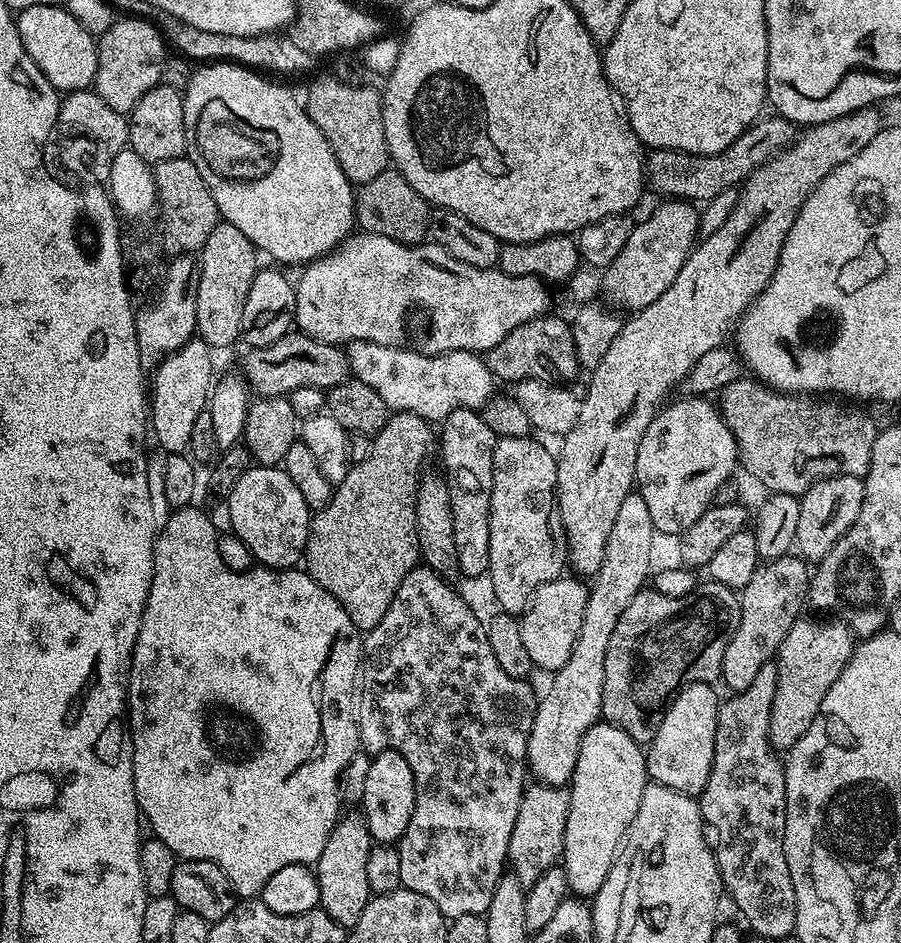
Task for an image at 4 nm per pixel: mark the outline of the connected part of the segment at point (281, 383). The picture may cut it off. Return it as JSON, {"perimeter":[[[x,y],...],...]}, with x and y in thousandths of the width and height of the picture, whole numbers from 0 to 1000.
{"perimeter":[[[325,350],[294,369],[281,369],[271,382],[269,398],[285,421],[319,420],[335,409],[366,413],[388,401],[386,374],[376,365],[363,365]]]}

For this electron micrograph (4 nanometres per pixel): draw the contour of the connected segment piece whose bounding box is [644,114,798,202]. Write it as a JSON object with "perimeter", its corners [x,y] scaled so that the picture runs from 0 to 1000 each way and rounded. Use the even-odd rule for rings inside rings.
{"perimeter":[[[853,122],[855,125],[845,125],[829,136],[820,146],[806,159],[791,165],[754,161],[743,157],[729,157],[718,162],[715,171],[715,186],[720,200],[724,199],[733,210],[749,210],[765,214],[784,214],[801,201],[810,201],[825,196],[837,180],[845,178],[850,172],[868,163],[883,150],[886,143],[885,133],[871,123]]]}

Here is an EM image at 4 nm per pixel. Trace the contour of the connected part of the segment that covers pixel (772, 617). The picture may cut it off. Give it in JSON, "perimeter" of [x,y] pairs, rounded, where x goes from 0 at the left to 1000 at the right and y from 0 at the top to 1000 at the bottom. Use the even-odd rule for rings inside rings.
{"perimeter":[[[873,587],[861,594],[845,597],[837,603],[837,613],[820,625],[821,659],[815,677],[808,679],[806,694],[801,698],[799,716],[801,725],[812,730],[814,735],[824,734],[846,710],[846,706],[858,703],[861,691],[868,685],[868,677],[877,672],[877,664],[889,656],[897,635],[899,602],[887,589]]]}

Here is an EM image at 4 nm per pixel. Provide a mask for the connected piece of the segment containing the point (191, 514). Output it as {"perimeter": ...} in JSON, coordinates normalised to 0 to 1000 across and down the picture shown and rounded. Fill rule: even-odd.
{"perimeter":[[[210,537],[194,540],[188,546],[184,558],[174,563],[169,578],[169,620],[162,634],[162,643],[160,644],[158,660],[153,668],[153,677],[149,681],[147,705],[142,712],[142,727],[140,731],[140,768],[144,773],[147,783],[149,842],[155,856],[155,863],[161,864],[166,870],[170,888],[184,893],[184,897],[189,897],[189,901],[193,901],[195,909],[206,912],[232,912],[238,914],[246,923],[246,927],[251,927],[251,931],[255,931],[257,943],[262,945],[263,951],[284,952],[287,951],[289,945],[295,940],[295,935],[300,935],[302,928],[309,923],[313,923],[313,918],[322,918],[323,916],[350,917],[351,912],[357,906],[357,897],[362,897],[362,889],[366,889],[373,871],[380,864],[377,853],[380,854],[382,814],[388,808],[388,804],[393,804],[393,800],[401,796],[402,793],[400,771],[395,768],[396,748],[393,745],[393,731],[396,729],[402,707],[402,671],[395,667],[393,660],[388,660],[388,651],[384,651],[384,647],[377,642],[375,634],[371,634],[371,630],[366,630],[357,621],[353,621],[351,614],[342,610],[341,606],[330,604],[329,602],[294,602],[292,600],[282,600],[276,607],[255,604],[255,600],[251,600],[251,596],[246,596],[245,590],[242,589],[242,575],[240,574],[242,565],[240,559],[233,554],[231,543],[228,540],[224,541],[218,538]]]}

